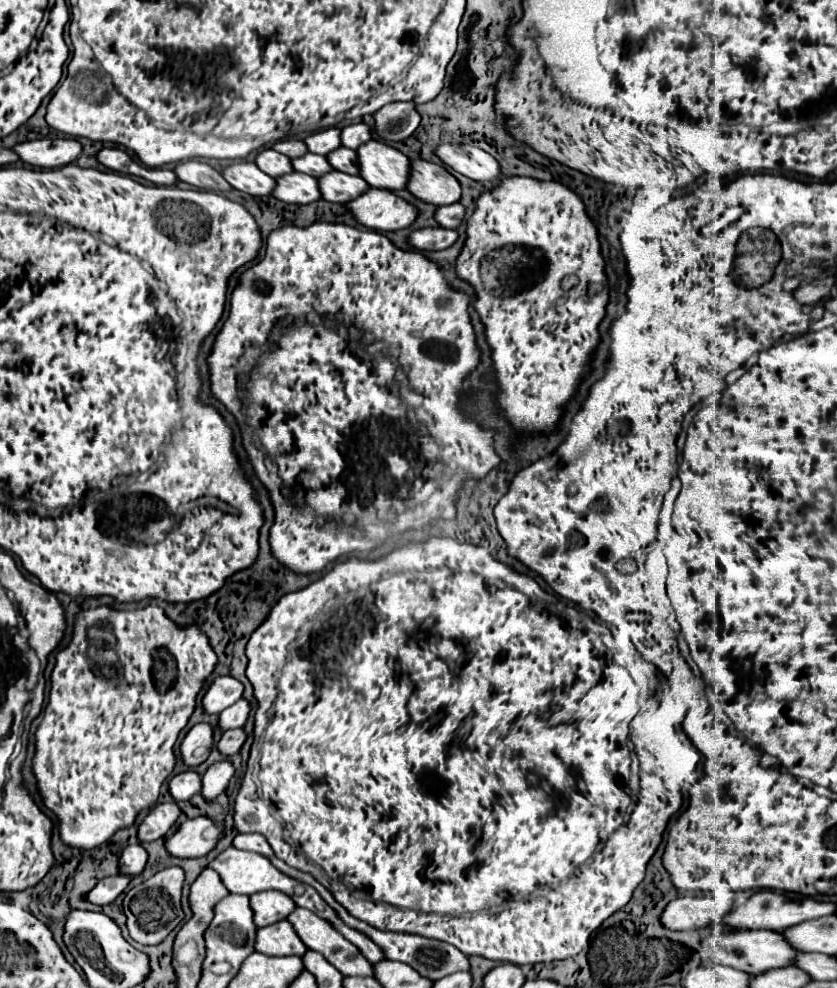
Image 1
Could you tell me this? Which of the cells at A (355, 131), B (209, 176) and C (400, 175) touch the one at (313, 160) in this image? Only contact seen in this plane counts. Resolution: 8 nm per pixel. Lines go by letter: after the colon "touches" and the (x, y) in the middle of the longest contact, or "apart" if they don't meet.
A: apart
B: apart
C: apart

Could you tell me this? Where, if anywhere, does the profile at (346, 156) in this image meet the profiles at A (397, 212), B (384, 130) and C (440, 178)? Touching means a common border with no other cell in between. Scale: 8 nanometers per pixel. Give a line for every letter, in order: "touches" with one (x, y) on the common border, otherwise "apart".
A: apart
B: apart
C: apart

